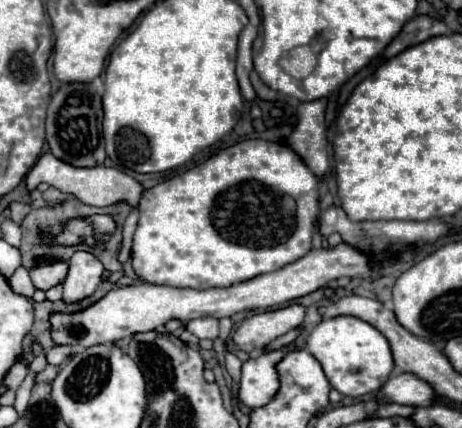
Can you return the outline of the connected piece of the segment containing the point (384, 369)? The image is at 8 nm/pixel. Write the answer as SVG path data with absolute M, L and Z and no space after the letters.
M332 317L320 321L306 339L306 349L322 365L330 385L348 397L364 397L380 389L394 369L390 345L386 337L374 329L370 323L358 317Z

